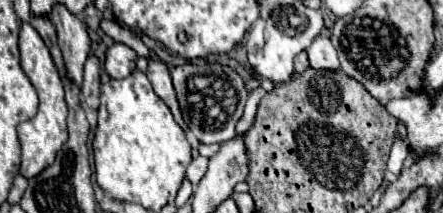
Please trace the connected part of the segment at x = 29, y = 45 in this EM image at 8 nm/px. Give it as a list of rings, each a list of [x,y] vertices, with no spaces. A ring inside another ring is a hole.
[[[21,23],[19,51],[21,51],[21,67],[23,67],[25,75],[29,77],[29,81],[33,83],[33,87],[35,87],[35,91],[39,95],[39,111],[37,111],[37,115],[17,127],[21,149],[23,149],[21,175],[25,179],[31,179],[31,177],[39,175],[39,171],[43,171],[45,167],[49,167],[55,161],[57,151],[67,141],[67,105],[65,105],[63,85],[61,85],[59,73],[55,69],[55,63],[53,63],[53,59],[49,55],[49,49],[43,43],[43,39],[39,37],[39,33],[29,23]]]

